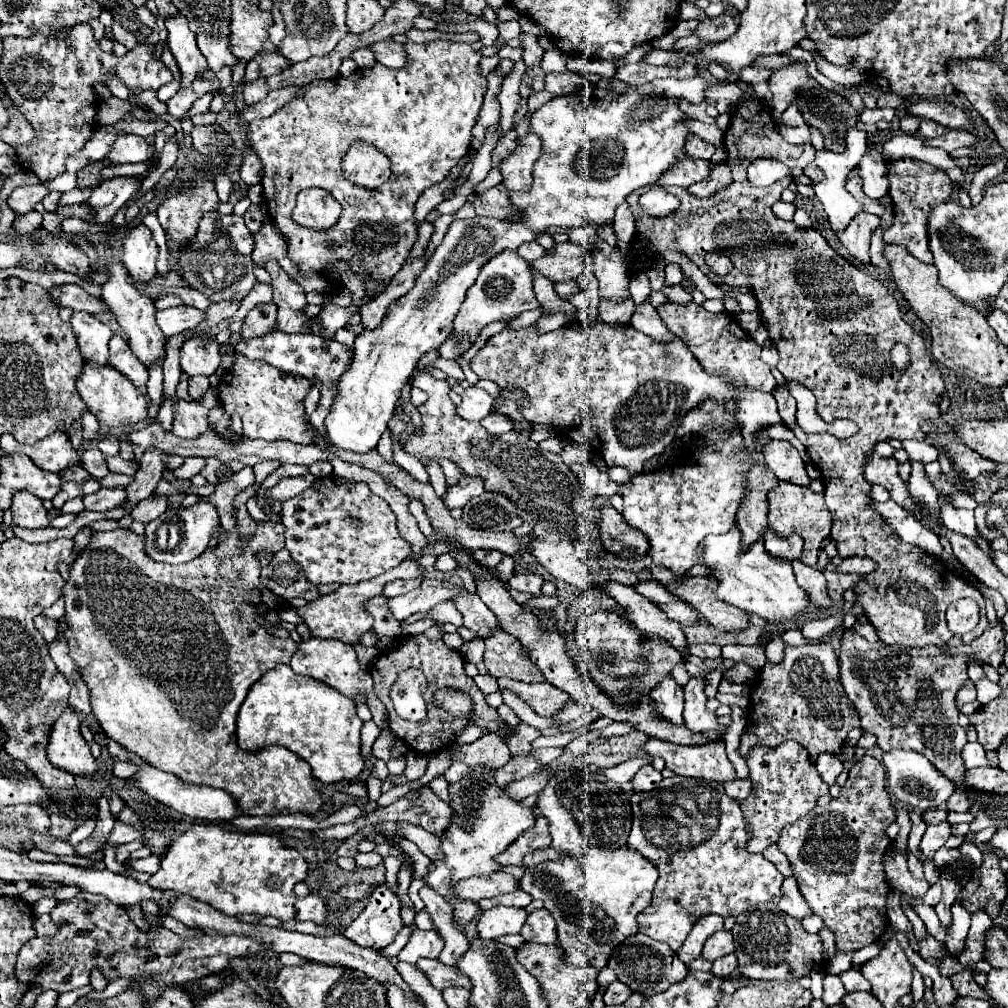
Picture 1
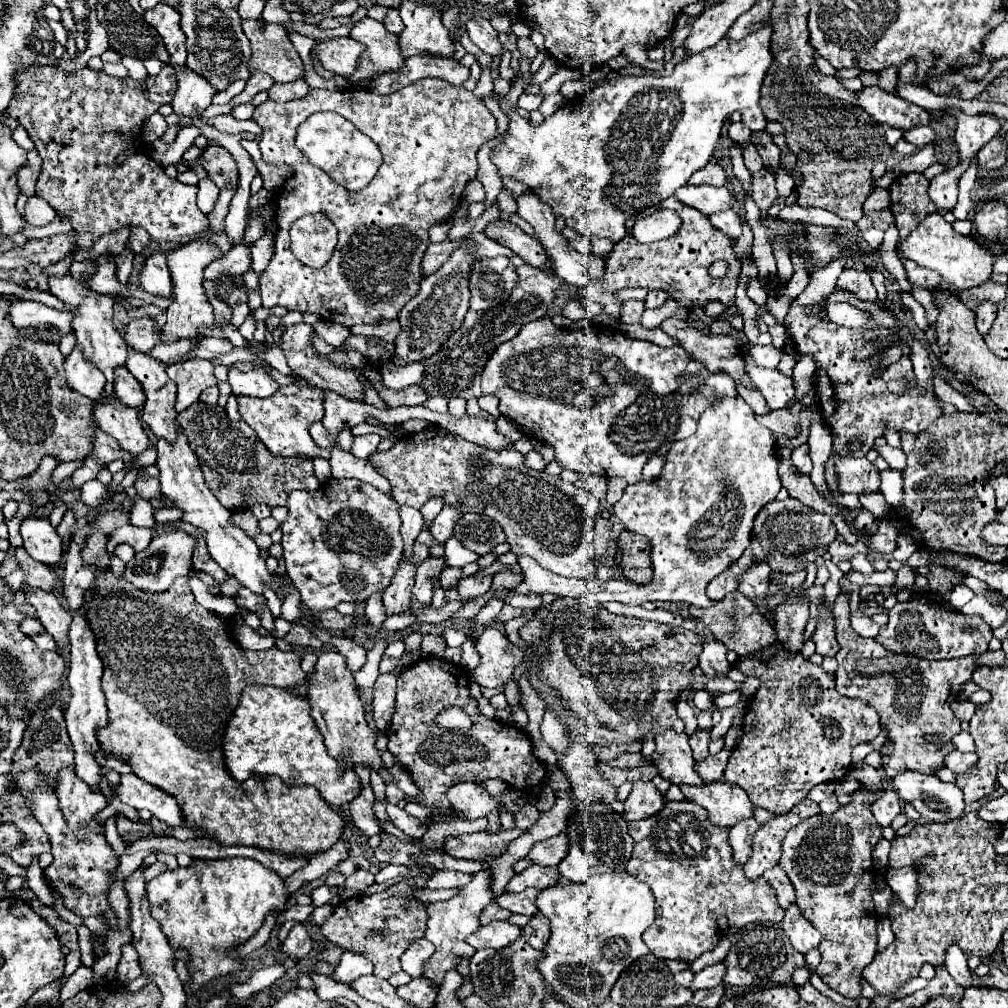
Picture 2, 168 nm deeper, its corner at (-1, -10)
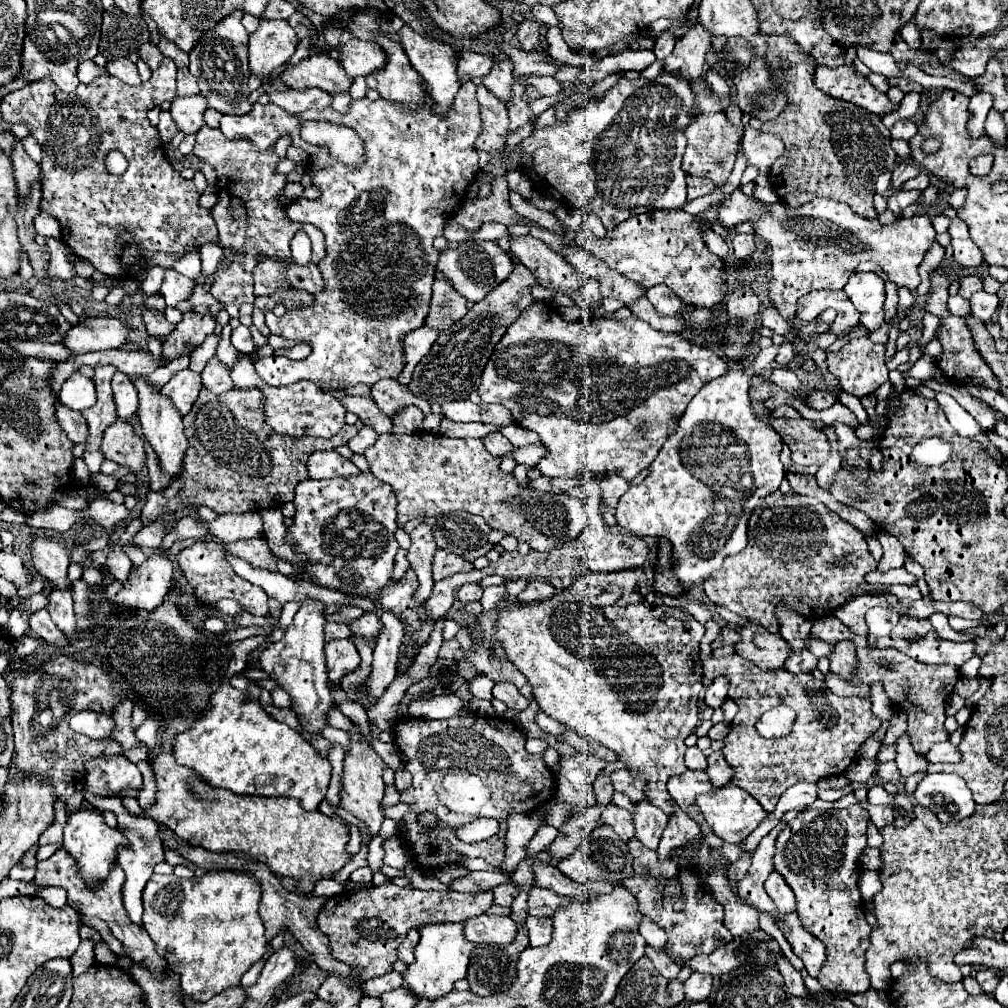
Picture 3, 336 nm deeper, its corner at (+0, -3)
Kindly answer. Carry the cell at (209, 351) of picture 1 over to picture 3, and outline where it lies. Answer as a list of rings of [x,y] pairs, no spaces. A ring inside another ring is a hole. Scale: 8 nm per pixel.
[[[181,369],[171,377],[171,381],[167,385],[163,385],[161,391],[173,399],[173,403],[181,415],[187,415],[189,407],[195,403],[197,395],[199,395],[201,387],[203,387],[203,383],[201,383],[199,373],[195,373],[191,369]]]

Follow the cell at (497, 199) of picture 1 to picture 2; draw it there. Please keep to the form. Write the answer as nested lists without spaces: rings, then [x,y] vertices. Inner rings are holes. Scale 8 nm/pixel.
[[[498,218],[494,222],[488,224],[488,228],[484,230],[484,234],[492,240],[496,240],[498,244],[510,248],[516,256],[520,256],[526,264],[534,266],[534,268],[540,268],[544,270],[546,268],[546,250],[542,250],[542,244],[528,236],[526,232],[522,232],[516,224],[504,220],[504,218]]]

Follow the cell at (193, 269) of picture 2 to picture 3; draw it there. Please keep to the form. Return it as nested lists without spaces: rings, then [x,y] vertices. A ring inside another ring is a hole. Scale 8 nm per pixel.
[[[185,311],[181,323],[163,339],[163,355],[167,359],[175,359],[177,355],[185,355],[185,349],[199,347],[203,339],[215,331],[215,319],[203,317],[195,311]]]

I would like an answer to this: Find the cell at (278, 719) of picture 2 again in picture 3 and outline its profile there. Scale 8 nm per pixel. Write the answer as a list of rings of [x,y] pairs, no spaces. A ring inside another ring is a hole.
[[[225,673],[205,715],[189,731],[177,735],[177,763],[195,769],[213,787],[223,787],[237,795],[295,797],[307,811],[317,811],[331,781],[329,759],[295,729],[267,713],[259,699],[249,699],[245,691],[235,689],[229,679],[231,673]]]

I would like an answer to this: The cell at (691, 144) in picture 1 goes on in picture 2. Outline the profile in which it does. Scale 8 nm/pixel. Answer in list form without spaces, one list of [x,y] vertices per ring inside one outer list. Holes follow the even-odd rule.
[[[708,162],[708,166],[696,170],[688,184],[694,184],[694,186],[700,186],[700,184],[710,184],[710,186],[724,186],[726,184],[726,172],[722,166],[718,166],[718,162]]]

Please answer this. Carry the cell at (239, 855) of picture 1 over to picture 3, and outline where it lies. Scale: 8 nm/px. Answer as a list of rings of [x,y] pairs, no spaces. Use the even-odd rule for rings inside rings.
[[[211,871],[195,881],[155,873],[147,881],[143,891],[145,931],[157,945],[157,953],[163,955],[177,973],[181,973],[181,989],[191,999],[205,1003],[221,991],[237,987],[241,975],[265,955],[267,937],[259,915],[259,901],[261,887],[257,887],[257,879],[249,879],[249,875],[237,875],[237,871]]]

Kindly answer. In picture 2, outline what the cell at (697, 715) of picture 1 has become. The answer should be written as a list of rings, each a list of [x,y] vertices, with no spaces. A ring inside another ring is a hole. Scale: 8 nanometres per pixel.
[[[700,730],[690,738],[694,760],[704,760],[708,756],[708,742],[710,742],[710,734],[708,732],[700,732]]]

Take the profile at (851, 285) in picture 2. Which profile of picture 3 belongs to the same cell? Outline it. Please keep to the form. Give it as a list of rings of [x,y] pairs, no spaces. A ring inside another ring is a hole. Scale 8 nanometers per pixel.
[[[869,271],[869,273],[855,273],[849,283],[843,287],[855,309],[861,313],[859,323],[865,325],[869,331],[875,331],[877,327],[883,325],[885,313],[883,313],[883,303],[885,303],[885,281]]]

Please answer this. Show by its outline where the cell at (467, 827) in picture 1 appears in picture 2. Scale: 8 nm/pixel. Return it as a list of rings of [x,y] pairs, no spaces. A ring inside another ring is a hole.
[[[480,872],[480,874],[474,874],[474,880],[460,888],[460,894],[446,900],[446,902],[434,902],[434,904],[428,904],[428,924],[426,924],[426,932],[424,932],[424,938],[430,940],[434,944],[434,954],[426,960],[424,964],[424,972],[422,972],[422,978],[430,980],[436,988],[442,986],[444,982],[444,974],[448,970],[456,970],[456,960],[458,958],[472,958],[474,956],[474,948],[466,942],[466,936],[472,934],[474,930],[478,930],[480,922],[478,922],[478,916],[482,912],[482,908],[492,900],[492,892],[490,892],[490,872]]]

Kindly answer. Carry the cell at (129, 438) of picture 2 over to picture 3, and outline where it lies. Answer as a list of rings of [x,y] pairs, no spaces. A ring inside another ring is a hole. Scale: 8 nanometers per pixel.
[[[117,419],[111,427],[107,427],[101,451],[107,459],[127,465],[133,473],[139,473],[145,465],[145,441],[125,419]]]

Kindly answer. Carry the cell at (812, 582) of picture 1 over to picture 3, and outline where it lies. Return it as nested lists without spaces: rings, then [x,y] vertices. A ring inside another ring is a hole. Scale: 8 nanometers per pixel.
[[[853,641],[835,643],[833,645],[833,653],[829,655],[829,663],[831,663],[831,671],[835,671],[837,675],[841,675],[847,681],[851,677],[853,667],[857,665]]]

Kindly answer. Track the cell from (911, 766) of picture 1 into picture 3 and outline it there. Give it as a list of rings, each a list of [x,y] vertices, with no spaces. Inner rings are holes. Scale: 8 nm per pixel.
[[[927,773],[913,793],[915,801],[931,809],[941,821],[961,821],[975,811],[965,779],[949,773]]]

